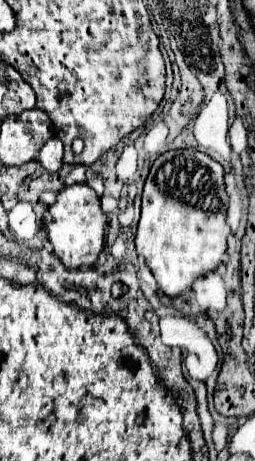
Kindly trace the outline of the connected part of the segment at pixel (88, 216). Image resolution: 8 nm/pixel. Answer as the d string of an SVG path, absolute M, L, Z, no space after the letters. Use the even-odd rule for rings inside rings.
M87 184L67 186L57 194L57 202L49 208L51 222L47 224L49 242L53 244L55 254L67 268L89 268L99 258L105 246L105 228L107 216L99 206L99 196Z

